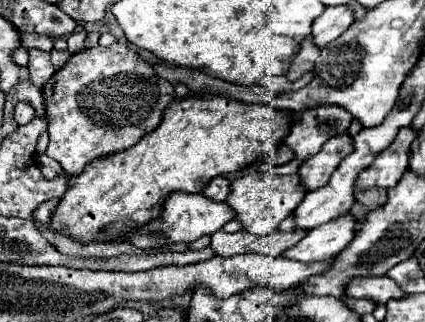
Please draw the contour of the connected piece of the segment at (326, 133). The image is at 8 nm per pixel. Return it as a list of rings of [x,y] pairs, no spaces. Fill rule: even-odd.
[[[319,108],[315,112],[303,114],[303,120],[291,128],[289,136],[285,136],[285,146],[299,160],[311,158],[323,142],[327,142],[335,134],[347,132],[351,124],[351,116],[343,112],[343,108]]]

